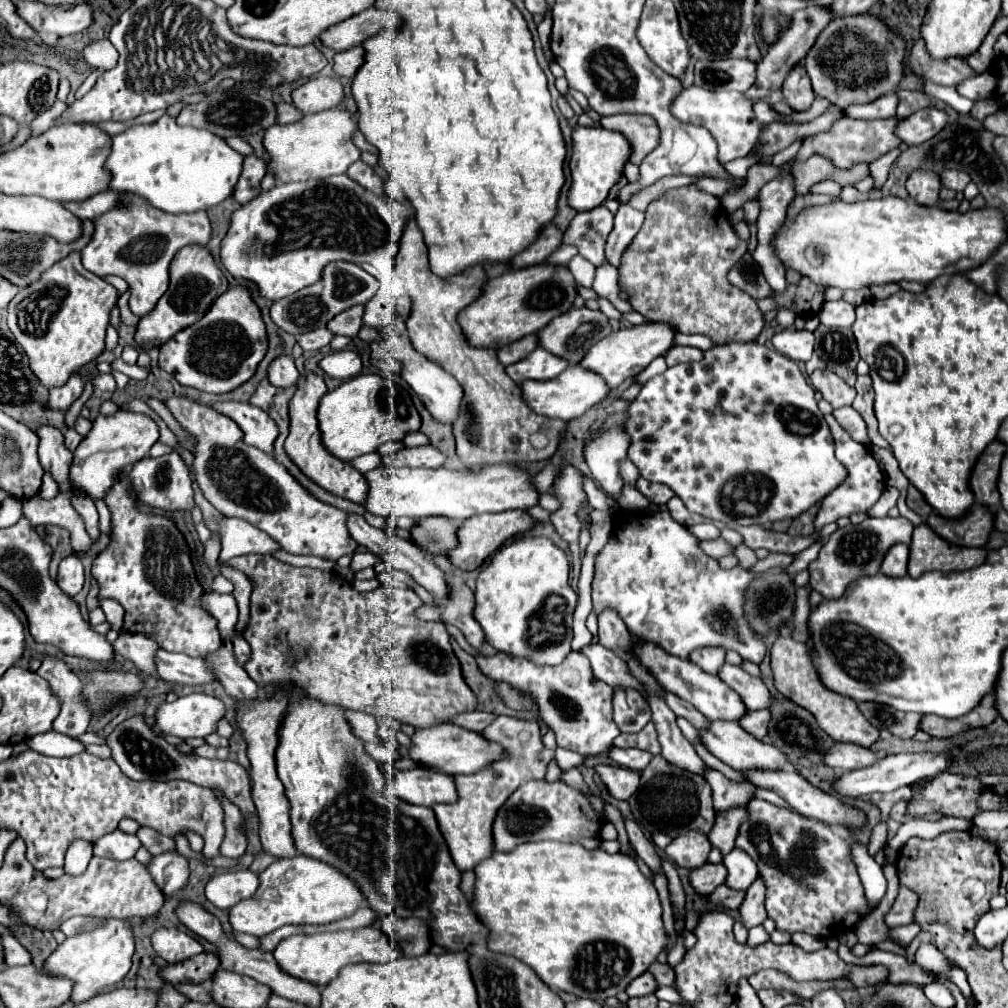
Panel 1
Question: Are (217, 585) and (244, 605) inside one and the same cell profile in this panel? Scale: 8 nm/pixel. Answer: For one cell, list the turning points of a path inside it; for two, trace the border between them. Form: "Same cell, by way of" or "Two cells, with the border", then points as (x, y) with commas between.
Two cells, with the border (218, 572), (232, 582), (234, 585), (232, 593)

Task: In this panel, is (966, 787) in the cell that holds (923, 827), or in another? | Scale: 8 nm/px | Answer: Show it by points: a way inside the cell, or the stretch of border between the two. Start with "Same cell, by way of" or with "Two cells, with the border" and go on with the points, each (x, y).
Two cells, with the border (909, 814), (912, 814), (912, 816), (926, 816), (926, 814), (934, 814), (938, 817), (952, 816), (956, 818), (964, 818), (966, 820), (972, 820)

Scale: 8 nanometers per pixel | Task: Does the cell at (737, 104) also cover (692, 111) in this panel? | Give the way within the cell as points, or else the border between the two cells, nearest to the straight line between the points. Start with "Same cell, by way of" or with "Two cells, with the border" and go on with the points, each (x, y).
Same cell, by way of (715, 109)

